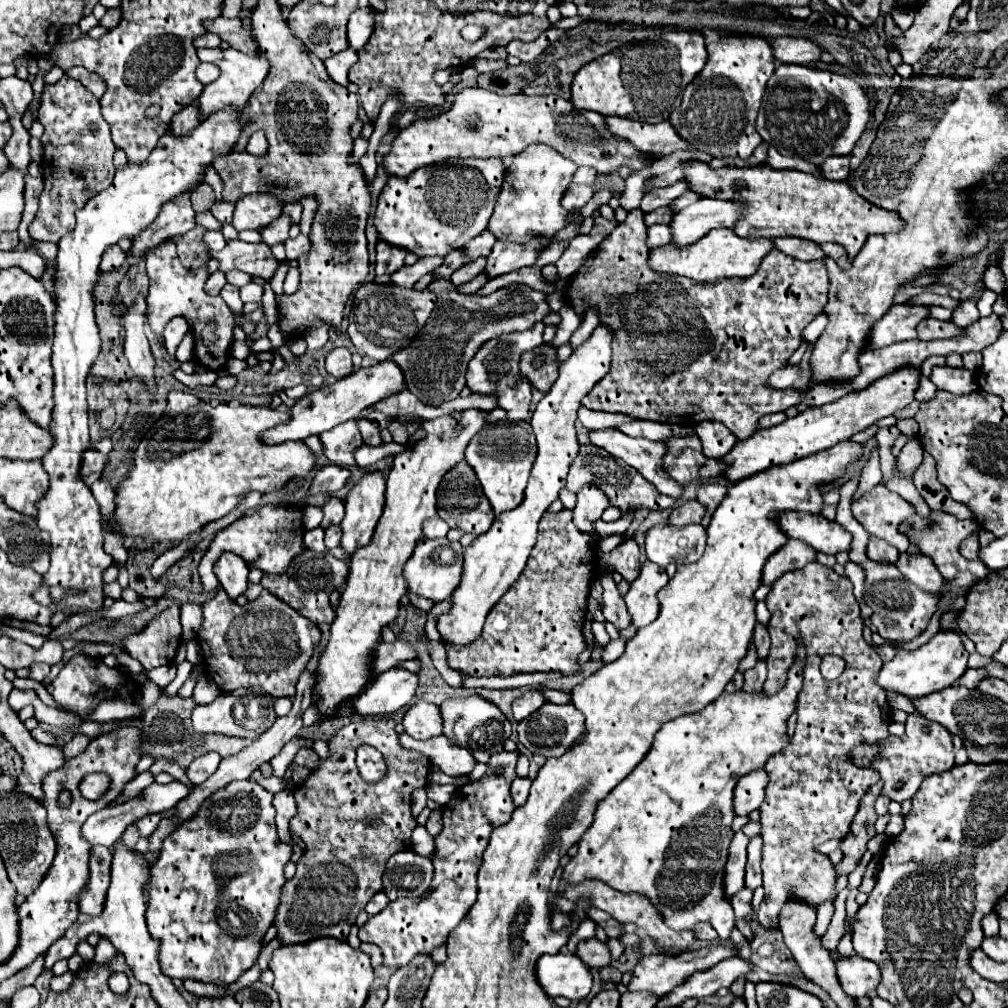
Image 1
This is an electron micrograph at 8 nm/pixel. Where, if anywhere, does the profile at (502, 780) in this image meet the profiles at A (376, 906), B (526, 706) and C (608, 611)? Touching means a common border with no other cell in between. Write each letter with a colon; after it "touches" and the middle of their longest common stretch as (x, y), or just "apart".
A: touches (380, 911)
B: apart
C: apart

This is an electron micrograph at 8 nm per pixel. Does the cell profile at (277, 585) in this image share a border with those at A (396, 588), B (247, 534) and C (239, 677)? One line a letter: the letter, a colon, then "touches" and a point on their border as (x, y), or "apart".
A: touches (346, 580)
B: touches (289, 565)
C: touches (290, 606)

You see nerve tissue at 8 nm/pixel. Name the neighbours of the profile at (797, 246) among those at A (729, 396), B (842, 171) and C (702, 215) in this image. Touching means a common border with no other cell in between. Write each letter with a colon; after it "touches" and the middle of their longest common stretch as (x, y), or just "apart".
A: touches (797, 257)
B: apart
C: apart

